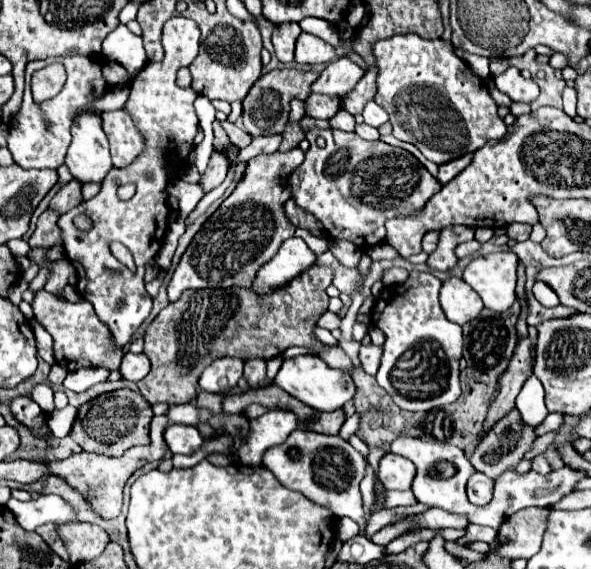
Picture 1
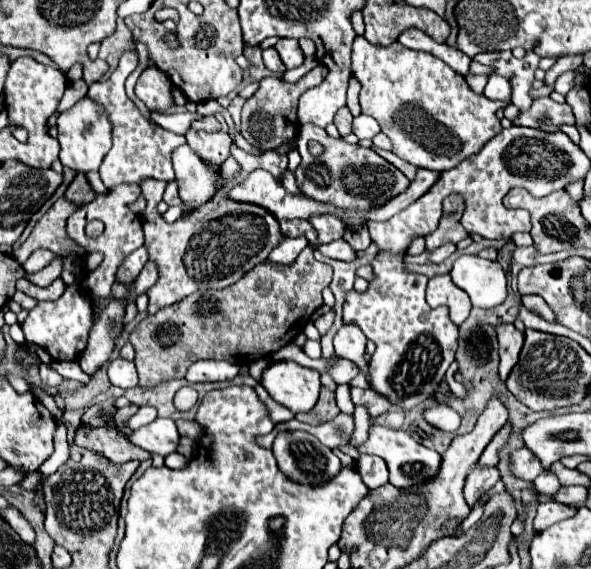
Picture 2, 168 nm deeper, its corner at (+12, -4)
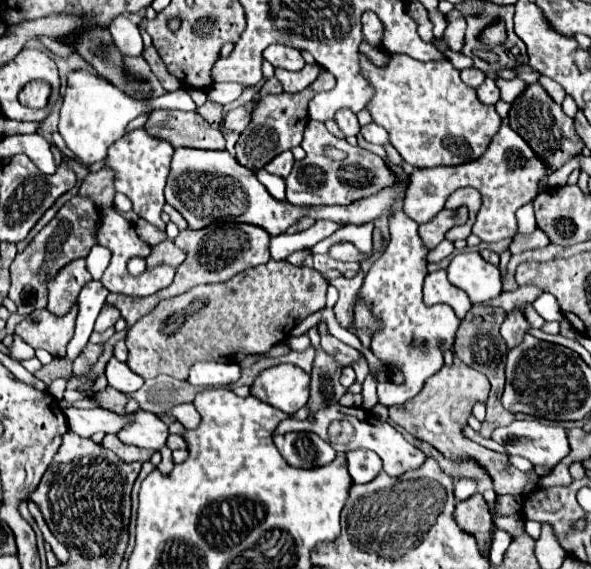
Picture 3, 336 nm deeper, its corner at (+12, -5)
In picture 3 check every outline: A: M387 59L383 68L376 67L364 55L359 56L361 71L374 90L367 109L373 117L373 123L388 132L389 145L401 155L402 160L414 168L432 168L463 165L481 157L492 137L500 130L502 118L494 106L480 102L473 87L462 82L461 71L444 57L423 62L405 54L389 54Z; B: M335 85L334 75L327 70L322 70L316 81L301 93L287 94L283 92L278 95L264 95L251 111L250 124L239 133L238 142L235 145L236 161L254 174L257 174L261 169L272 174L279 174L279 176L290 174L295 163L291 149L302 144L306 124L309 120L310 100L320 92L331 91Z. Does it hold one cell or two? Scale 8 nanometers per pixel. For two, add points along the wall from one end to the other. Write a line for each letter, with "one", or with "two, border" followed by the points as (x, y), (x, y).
A: one
B: two, border (290, 150), (283, 150), (274, 156), (264, 166), (265, 168)

